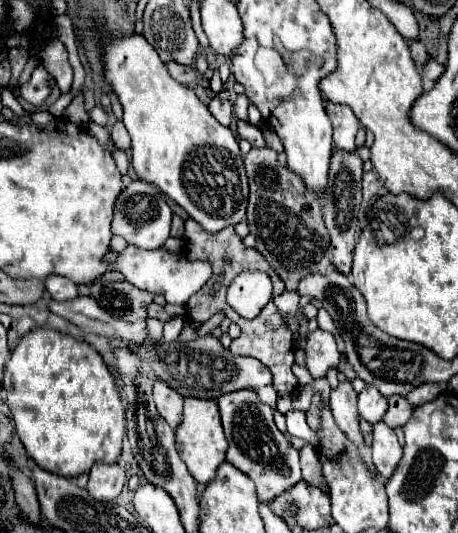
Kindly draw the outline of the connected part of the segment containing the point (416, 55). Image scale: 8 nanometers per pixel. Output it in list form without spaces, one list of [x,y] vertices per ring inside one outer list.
[[[414,39],[414,41],[408,41],[408,47],[410,47],[410,53],[412,53],[412,59],[416,61],[416,65],[422,65],[426,61],[426,49],[424,49],[424,43],[420,39]]]

